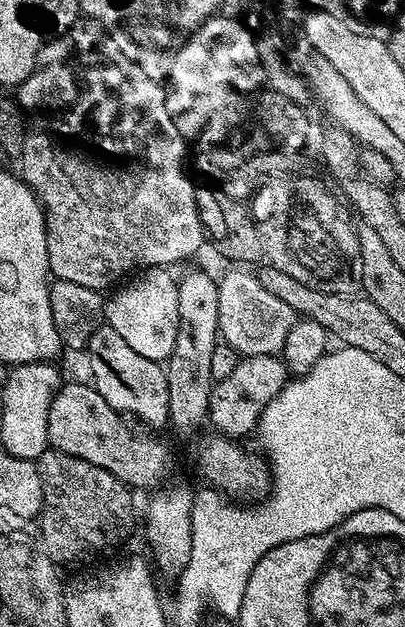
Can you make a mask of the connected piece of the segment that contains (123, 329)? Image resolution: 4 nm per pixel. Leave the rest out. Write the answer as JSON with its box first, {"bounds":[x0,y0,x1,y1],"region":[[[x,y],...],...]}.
{"bounds":[111,266,179,362],"region":[[[163,266],[140,271],[134,278],[116,287],[114,291],[117,293],[117,300],[111,300],[115,303],[113,312],[119,312],[119,314],[113,314],[111,328],[117,330],[117,334],[121,334],[121,338],[125,338],[125,343],[133,350],[137,350],[141,358],[160,362],[169,360],[177,339],[178,328],[179,286],[176,277],[171,277],[167,272],[170,271]]]}

